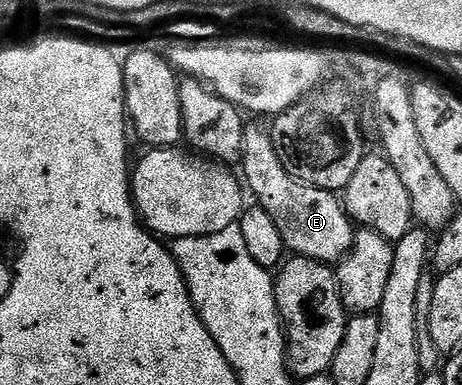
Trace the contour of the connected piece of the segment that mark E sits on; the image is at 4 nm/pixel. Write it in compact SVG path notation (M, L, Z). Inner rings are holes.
M249 124L244 130L244 165L243 180L249 194L257 197L259 208L268 212L270 219L282 231L284 248L289 254L325 263L339 263L352 250L352 238L354 236L354 222L344 209L344 202L331 189L323 189L317 185L309 185L307 181L301 181L295 172L289 171L280 162L280 156L276 154L276 144L272 141L267 128L259 129L258 126Z

